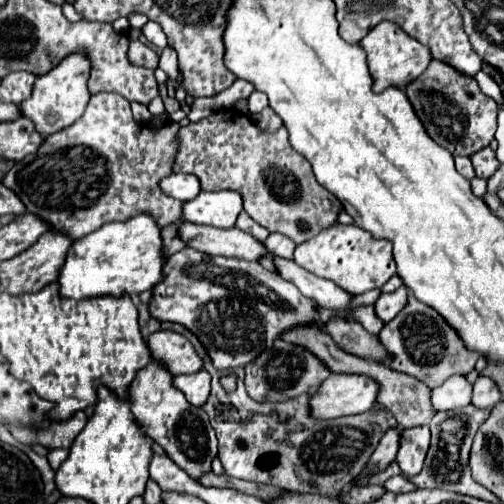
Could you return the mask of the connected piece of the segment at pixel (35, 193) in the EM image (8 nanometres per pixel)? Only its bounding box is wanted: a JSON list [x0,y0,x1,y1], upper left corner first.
[3,93,181,239]

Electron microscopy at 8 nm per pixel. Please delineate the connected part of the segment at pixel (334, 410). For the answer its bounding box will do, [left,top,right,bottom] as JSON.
[309,373,377,419]

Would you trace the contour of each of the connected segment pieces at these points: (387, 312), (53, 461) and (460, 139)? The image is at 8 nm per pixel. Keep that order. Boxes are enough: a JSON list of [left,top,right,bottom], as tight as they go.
[[373,287,407,323],[47,449,69,471],[405,61,497,157]]

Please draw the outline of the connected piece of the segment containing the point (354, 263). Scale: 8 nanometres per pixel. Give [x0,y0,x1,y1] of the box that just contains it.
[293,225,395,295]

